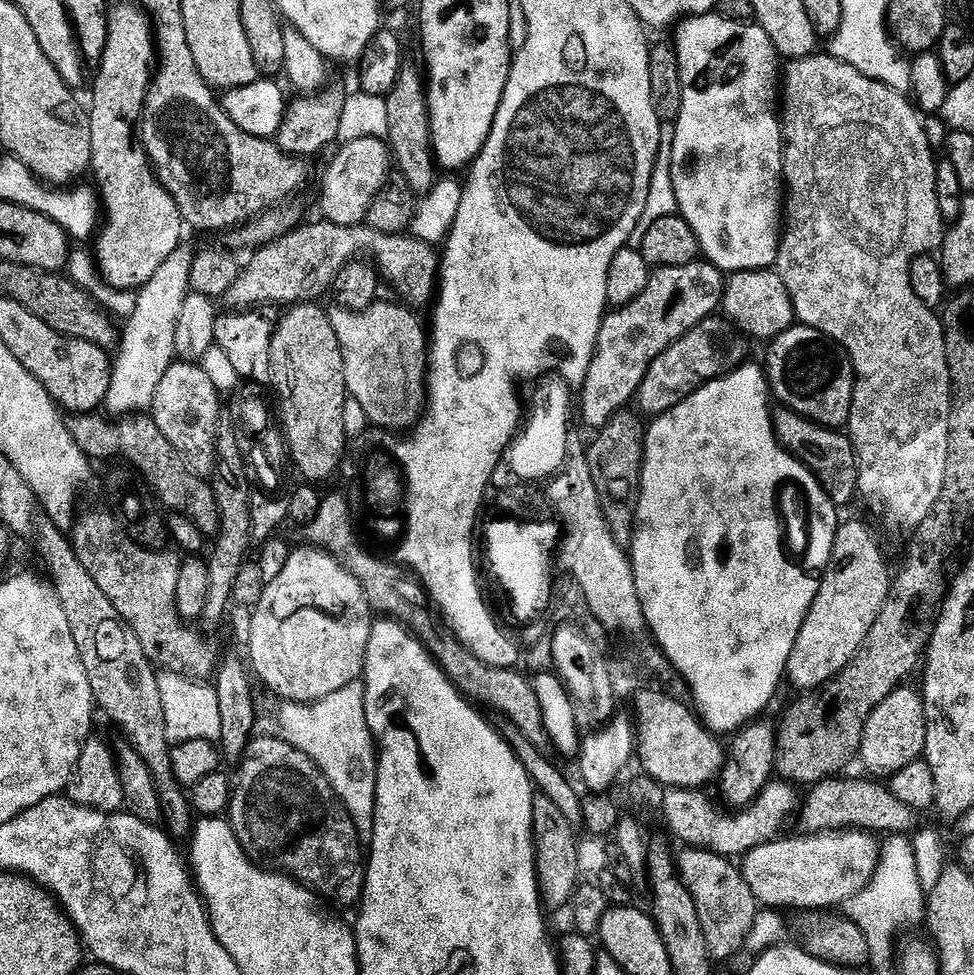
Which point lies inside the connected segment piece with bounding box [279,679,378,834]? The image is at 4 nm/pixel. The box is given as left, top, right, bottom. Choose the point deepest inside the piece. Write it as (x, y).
(334, 732)

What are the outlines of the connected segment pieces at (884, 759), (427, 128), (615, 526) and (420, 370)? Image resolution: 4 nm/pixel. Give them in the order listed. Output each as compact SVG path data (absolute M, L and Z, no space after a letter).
M909 686L895 688L870 714L858 753L861 760L876 778L891 778L898 770L906 770L910 762L921 759L926 750L926 714L924 698Z
M412 62L405 63L400 69L398 82L394 82L394 90L390 90L386 97L386 109L389 126L386 143L391 149L391 159L399 175L404 176L406 182L410 182L410 190L414 190L416 197L427 196L438 179L438 165L436 153L432 150L432 127L428 113L426 82L421 69L419 72Z
M635 411L616 412L606 426L595 433L592 445L586 449L590 474L602 502L602 510L614 538L620 544L631 545L636 527L636 507L640 501L640 479L644 469L644 438L646 424Z
M377 302L361 312L332 306L327 309L327 313L334 326L334 334L338 334L338 346L342 346L342 358L346 366L346 386L355 407L357 404L368 415L369 422L380 427L377 429L408 428L407 430L412 430L421 423L426 411L430 336L426 331L425 321L423 324L416 317L419 315L411 307L400 302L395 303Z

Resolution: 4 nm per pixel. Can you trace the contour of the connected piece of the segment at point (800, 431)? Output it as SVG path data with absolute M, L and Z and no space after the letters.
M783 406L772 408L772 429L781 448L785 452L791 452L816 475L816 479L824 487L824 493L832 499L837 509L844 510L852 499L857 499L860 491L858 486L860 465L856 459L856 447L852 445L851 436L835 428L828 428L825 424L814 422Z

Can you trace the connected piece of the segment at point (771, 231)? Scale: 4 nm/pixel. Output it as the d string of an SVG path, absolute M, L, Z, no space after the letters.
M719 14L707 16L689 16L679 21L676 32L676 65L680 68L682 78L682 110L680 117L674 122L674 142L670 159L672 169L670 175L674 182L674 194L679 215L694 230L700 243L703 259L719 268L725 274L733 272L749 272L759 268L771 269L776 262L776 255L780 249L782 235L782 193L784 186L784 133L782 131L782 116L778 111L778 93L782 88L782 60L776 48L770 42L766 30L762 30L755 22L741 22L728 20Z

